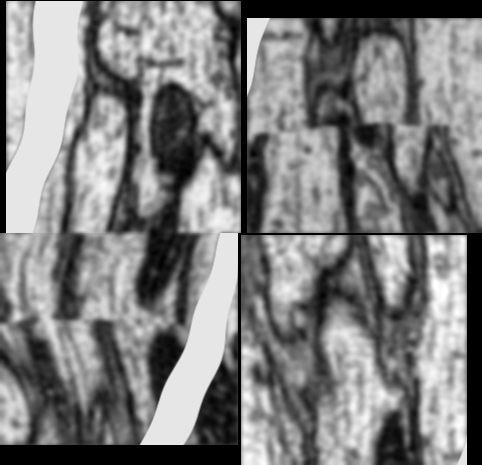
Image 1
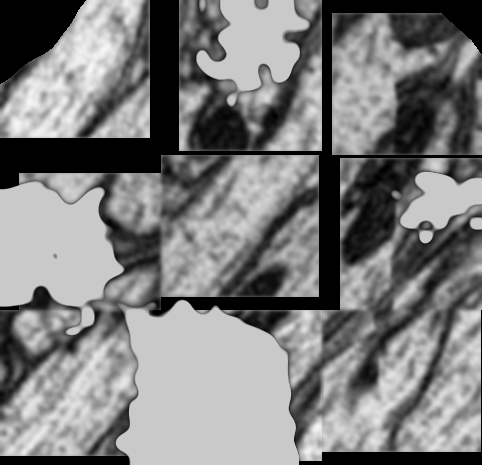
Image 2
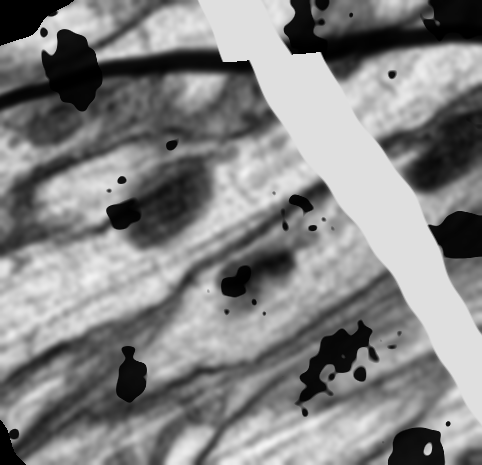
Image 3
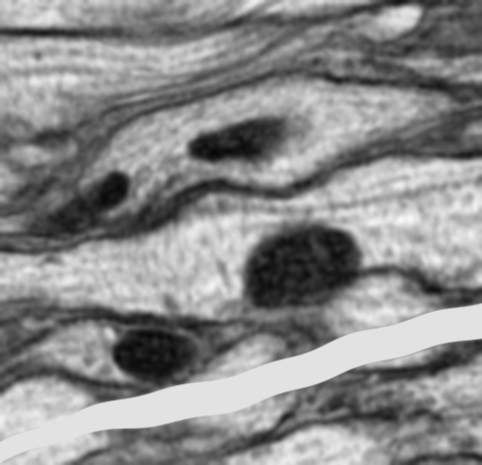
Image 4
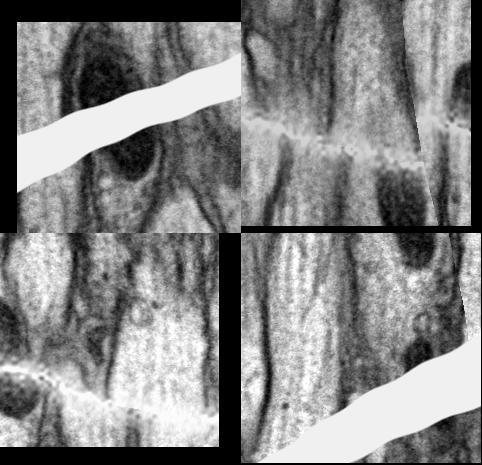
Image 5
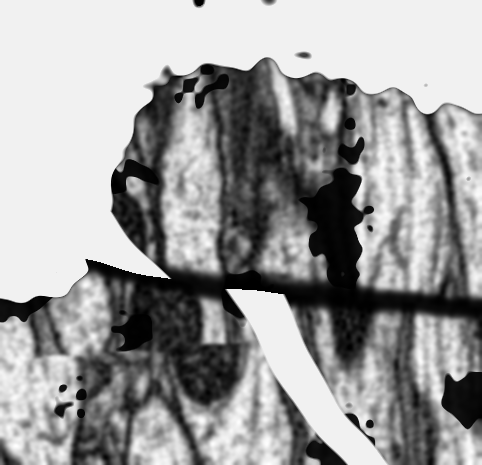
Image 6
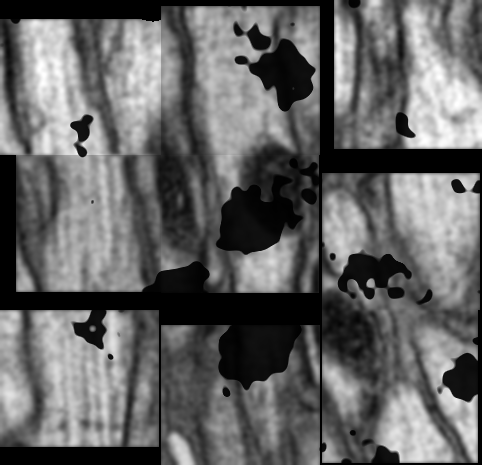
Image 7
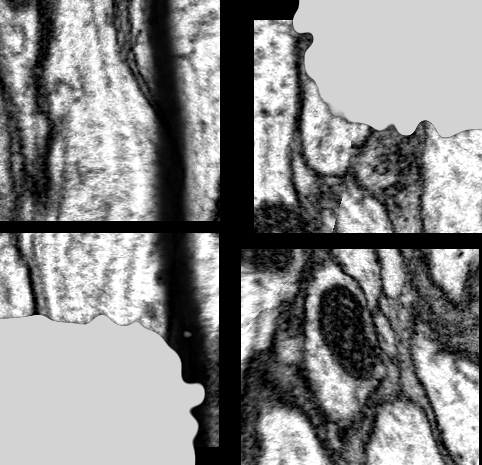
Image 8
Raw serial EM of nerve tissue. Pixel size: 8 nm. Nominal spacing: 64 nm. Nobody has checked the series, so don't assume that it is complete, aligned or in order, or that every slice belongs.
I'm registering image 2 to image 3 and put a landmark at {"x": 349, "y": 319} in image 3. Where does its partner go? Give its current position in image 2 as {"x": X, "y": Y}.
{"x": 340, "y": 338}

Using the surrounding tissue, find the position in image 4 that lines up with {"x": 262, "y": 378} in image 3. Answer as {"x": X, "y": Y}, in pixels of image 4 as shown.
{"x": 277, "y": 53}

